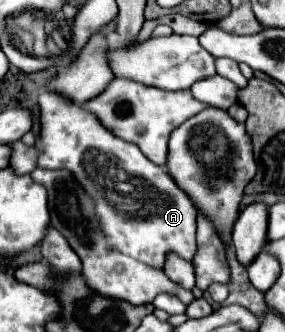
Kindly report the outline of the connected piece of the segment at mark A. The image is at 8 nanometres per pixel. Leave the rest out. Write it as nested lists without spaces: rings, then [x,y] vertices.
[[[42,92],[38,98],[40,106],[40,132],[36,138],[38,148],[38,168],[42,170],[70,170],[74,180],[82,186],[82,190],[94,200],[94,212],[100,222],[100,230],[104,232],[108,246],[122,254],[136,258],[138,262],[150,268],[164,268],[166,256],[170,252],[178,254],[184,260],[192,260],[196,250],[196,208],[190,198],[176,186],[176,182],[166,174],[166,170],[154,162],[150,162],[138,146],[128,144],[114,134],[106,132],[106,128],[94,118],[94,114],[80,108],[80,104],[72,104],[54,92]]]

